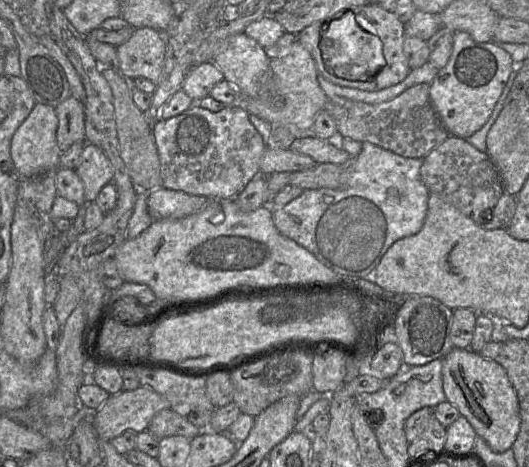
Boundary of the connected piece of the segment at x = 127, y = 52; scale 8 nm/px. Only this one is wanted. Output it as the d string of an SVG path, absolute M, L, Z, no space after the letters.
M152 28L134 29L131 37L116 48L119 72L128 80L144 77L157 85L166 47L164 32Z

